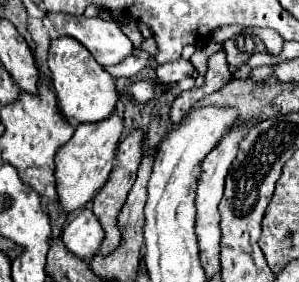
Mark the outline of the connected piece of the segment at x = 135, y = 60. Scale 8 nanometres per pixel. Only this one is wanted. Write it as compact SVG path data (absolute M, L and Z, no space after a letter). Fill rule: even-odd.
M135 49L133 55L129 55L125 61L117 63L117 65L111 65L111 67L105 67L107 73L111 73L113 77L133 77L137 75L145 65L147 65L147 53L141 51L141 49Z

